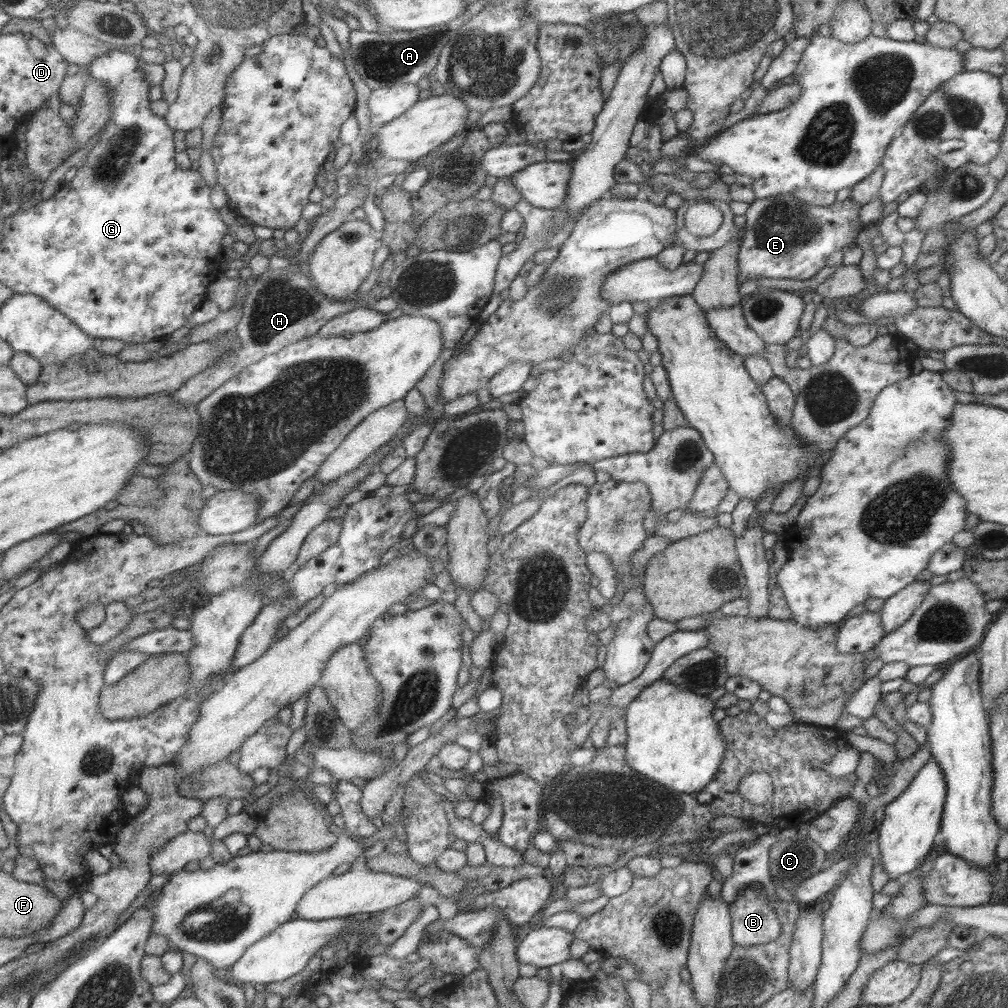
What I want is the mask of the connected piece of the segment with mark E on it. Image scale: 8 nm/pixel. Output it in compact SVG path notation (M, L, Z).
M777 194L767 198L757 198L749 204L745 211L744 231L740 236L737 258L738 286L743 280L755 278L791 278L797 280L809 279L825 267L825 259L831 252L841 251L843 246L855 244L855 237L860 231L860 206L853 200L839 202L836 200L830 206L811 206L805 204L792 194Z

